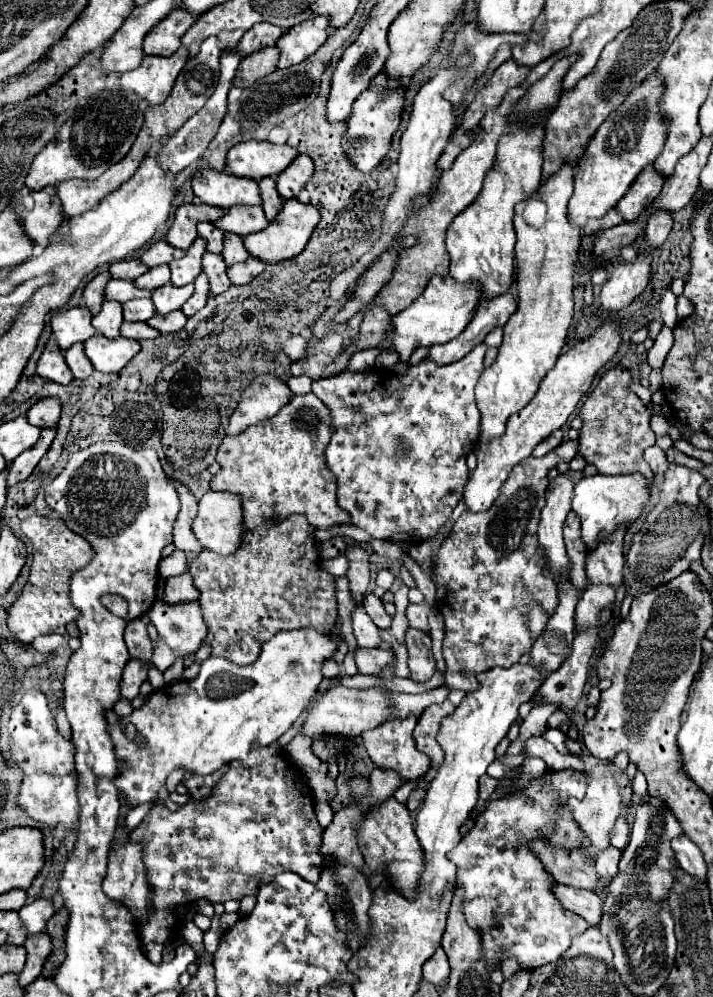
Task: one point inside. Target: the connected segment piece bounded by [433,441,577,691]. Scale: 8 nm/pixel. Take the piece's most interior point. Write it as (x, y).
(498, 595)

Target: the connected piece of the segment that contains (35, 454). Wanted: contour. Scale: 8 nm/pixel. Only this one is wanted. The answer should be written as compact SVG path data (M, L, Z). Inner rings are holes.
M43 429L41 439L31 449L23 451L13 463L9 463L9 467L7 467L7 487L13 487L19 481L25 481L33 473L33 469L37 467L41 457L47 453L49 445L53 443L53 437L55 437L55 429Z

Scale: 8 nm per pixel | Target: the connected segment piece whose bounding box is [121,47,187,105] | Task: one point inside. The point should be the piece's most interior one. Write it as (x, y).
(152, 80)

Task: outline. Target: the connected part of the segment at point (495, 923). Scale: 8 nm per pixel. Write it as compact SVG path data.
M569 769L551 771L545 777L533 779L523 791L491 801L447 855L457 865L457 885L465 889L465 919L481 931L489 971L507 957L517 957L527 969L557 961L571 947L573 937L585 933L589 927L583 917L567 911L555 899L551 893L551 875L529 849L535 837L543 837L547 843L563 849L579 849L589 843L567 809L569 797L583 799L583 779L585 773Z

